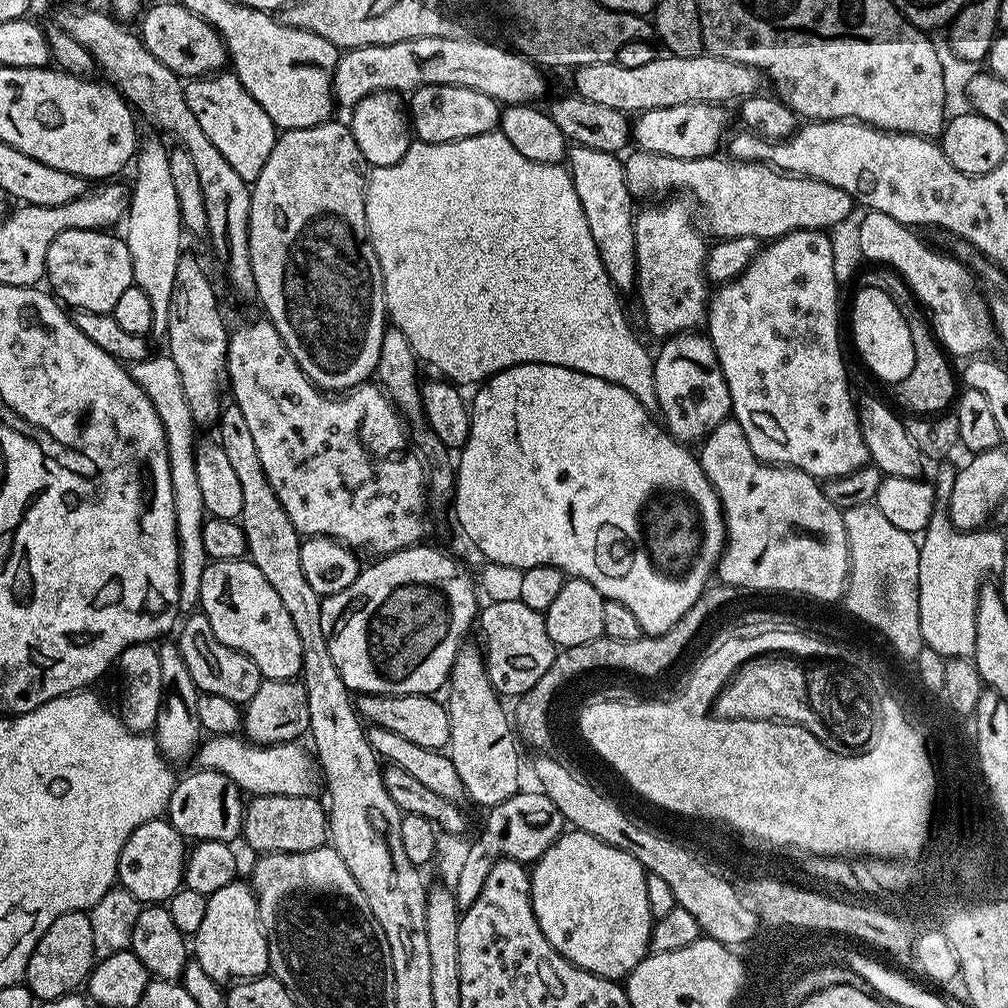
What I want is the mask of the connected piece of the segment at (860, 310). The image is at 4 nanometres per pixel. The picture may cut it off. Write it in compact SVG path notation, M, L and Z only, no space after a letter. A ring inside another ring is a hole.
M861 287L861 292L852 300L852 340L864 359L864 364L880 380L885 380L888 386L895 386L914 370L914 341L910 338L910 326L908 317L902 314L899 304L894 303L892 298L877 288Z

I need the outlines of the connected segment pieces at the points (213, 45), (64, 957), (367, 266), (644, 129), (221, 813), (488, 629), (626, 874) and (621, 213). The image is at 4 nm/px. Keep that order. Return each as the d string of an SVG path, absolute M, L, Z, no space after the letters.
M178 2L172 4L156 4L153 8L145 7L139 17L140 40L174 74L181 78L199 78L219 73L220 68L229 63L228 48L224 39L198 14L194 14L186 6Z
M65 912L38 938L38 946L28 959L24 980L29 992L37 1001L57 1000L75 993L85 983L98 957L94 950L94 930L90 930L88 912Z
M329 122L310 126L309 128L290 128L281 131L276 137L274 150L270 150L270 158L266 158L266 166L262 166L262 174L251 185L252 205L250 206L250 226L248 241L250 242L250 266L254 270L256 283L255 299L260 300L264 307L263 315L278 330L282 342L286 342L286 350L294 354L294 362L310 378L310 382L328 394L343 394L349 388L356 388L365 383L375 373L378 366L378 354L382 350L382 338L386 331L386 309L384 306L384 279L372 239L368 233L366 222L366 206L364 205L364 190L366 176L362 171L362 159L358 143L349 125L342 122Z
M687 104L646 110L635 117L631 139L639 151L657 152L670 158L693 160L715 156L729 135L728 111L722 104Z
M200 768L188 777L177 779L170 794L166 818L185 838L192 842L220 840L232 844L241 839L244 830L245 797L240 787L226 774L213 768Z
M521 600L510 602L488 602L483 605L478 616L478 632L484 635L482 651L484 663L488 665L488 677L501 697L519 698L527 694L531 688L550 670L554 662L558 646L546 634L544 613L530 610L526 602Z
M566 830L556 839L554 846L550 846L550 850L546 850L546 854L542 854L540 859L531 865L530 875L532 878L532 905L538 926L542 926L542 934L546 934L546 942L550 942L550 946L554 946L554 950L558 950L558 954L565 956L571 964L587 972L593 972L595 976L604 976L607 980L619 981L621 978L628 977L636 969L638 962L642 962L644 957L649 955L654 919L647 901L646 871L639 860L632 857L626 850L608 845L594 834Z
M572 146L568 149L566 164L572 173L578 202L582 202L582 210L586 214L586 223L590 225L590 235L594 237L594 246L598 246L602 266L606 266L606 274L621 293L631 293L636 283L636 221L634 219L634 207L632 208L634 198L626 186L624 160L615 152Z

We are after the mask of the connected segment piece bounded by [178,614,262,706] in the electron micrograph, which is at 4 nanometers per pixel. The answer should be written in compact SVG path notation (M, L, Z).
M192 614L188 621L178 628L178 643L182 650L182 658L186 658L186 670L190 670L190 678L194 678L197 689L201 693L219 694L222 698L230 698L230 702L241 706L248 703L254 694L258 694L258 686L262 679L258 666L250 662L246 654L226 646L226 642L218 642L214 630L210 630L210 622L202 614Z

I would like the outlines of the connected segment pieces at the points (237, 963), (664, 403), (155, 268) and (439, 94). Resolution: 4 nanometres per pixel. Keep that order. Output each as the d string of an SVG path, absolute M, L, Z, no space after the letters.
M237 878L231 884L222 886L208 897L206 915L202 917L202 926L194 934L194 960L216 984L231 985L233 982L253 980L269 971L268 937L264 934L264 925L260 922L260 907L256 901L251 883Z
M696 330L679 332L676 336L667 337L661 344L664 345L661 346L660 353L657 351L654 356L654 386L656 387L656 397L660 403L659 415L666 425L666 431L675 440L703 442L714 430L714 426L729 419L732 411L730 390L726 386L726 378L722 374L722 366L718 362L716 351L712 348L712 342L707 335Z
M159 135L148 136L139 141L134 157L134 169L136 168L136 181L130 184L128 198L128 211L123 221L122 239L124 245L130 250L130 262L132 263L132 282L135 287L150 298L150 310L154 310L154 322L152 323L151 335L163 337L168 330L170 318L170 298L174 294L174 274L178 272L178 262L182 255L180 239L186 236L184 224L180 221L178 210L178 193L174 191L174 182L170 178L169 149L159 140Z
M427 84L411 93L410 128L419 143L449 144L493 131L499 125L501 111L501 105L486 94L478 94L478 90Z

